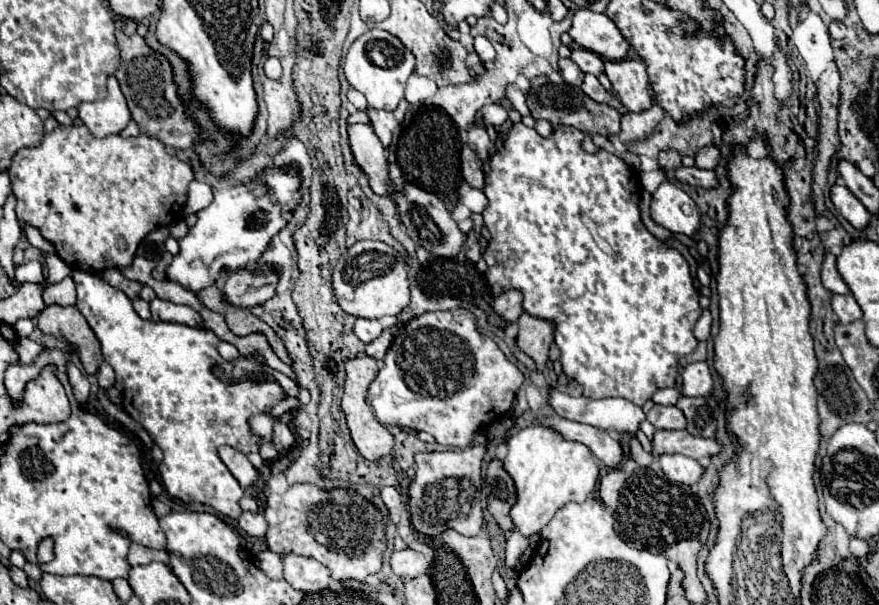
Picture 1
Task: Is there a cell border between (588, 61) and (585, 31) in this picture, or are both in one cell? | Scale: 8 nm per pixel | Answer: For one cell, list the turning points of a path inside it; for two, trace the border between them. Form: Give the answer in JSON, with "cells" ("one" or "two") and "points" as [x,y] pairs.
{"cells":"two","points":[[574,43],[578,46],[584,47],[585,49],[588,49],[589,51],[593,51],[593,53],[597,53],[597,55],[600,55],[603,60]]}

